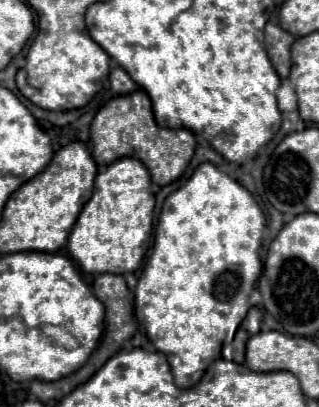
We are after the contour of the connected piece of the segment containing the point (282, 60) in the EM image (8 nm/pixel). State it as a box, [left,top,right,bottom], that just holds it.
[264,24,294,78]

